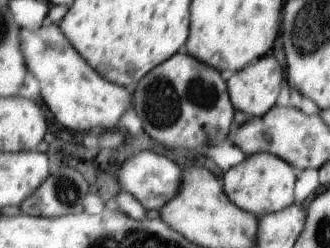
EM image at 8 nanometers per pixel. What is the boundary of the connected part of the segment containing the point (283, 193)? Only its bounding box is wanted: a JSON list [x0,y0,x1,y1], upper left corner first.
[223,152,296,216]

